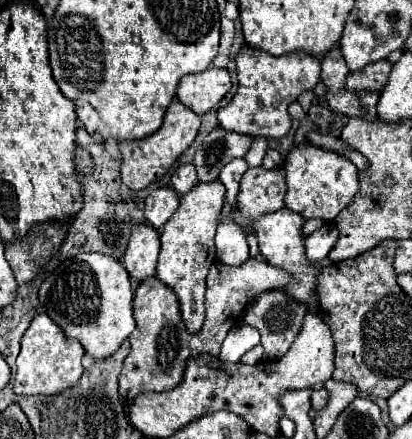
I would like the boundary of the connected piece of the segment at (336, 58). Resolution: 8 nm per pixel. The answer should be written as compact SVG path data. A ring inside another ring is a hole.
M332 47L326 57L322 59L322 81L330 91L338 91L344 87L344 79L350 73L346 61L342 59L340 47Z

